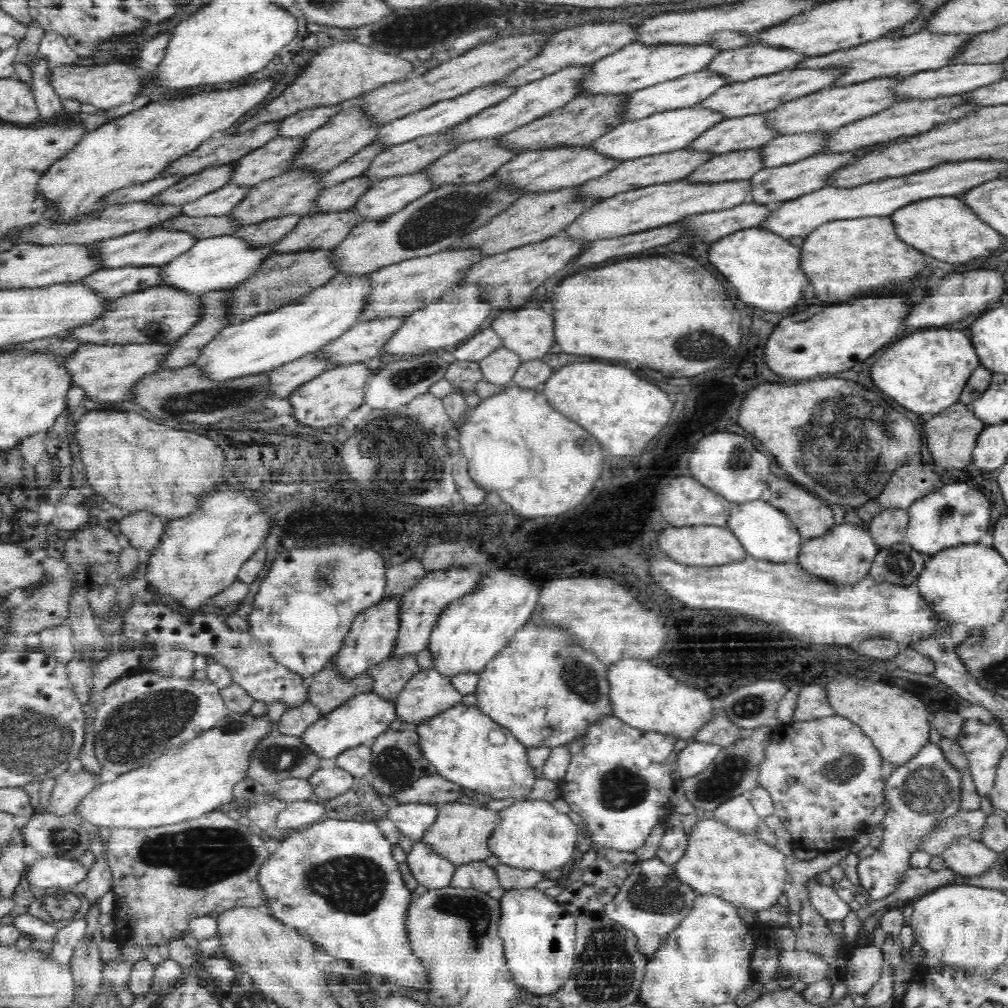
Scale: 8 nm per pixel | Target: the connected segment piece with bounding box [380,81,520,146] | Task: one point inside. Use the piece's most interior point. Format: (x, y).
(446, 113)

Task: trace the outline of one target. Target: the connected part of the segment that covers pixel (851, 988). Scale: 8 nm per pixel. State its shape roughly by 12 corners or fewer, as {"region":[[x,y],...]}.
{"region":[[855,946],[844,981],[848,993],[870,994],[880,976],[881,948]]}

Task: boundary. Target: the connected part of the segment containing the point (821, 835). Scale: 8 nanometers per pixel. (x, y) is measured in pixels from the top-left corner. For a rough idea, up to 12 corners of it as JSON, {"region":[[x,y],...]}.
{"region":[[834,713],[780,722],[758,781],[793,840],[860,836],[884,761]]}

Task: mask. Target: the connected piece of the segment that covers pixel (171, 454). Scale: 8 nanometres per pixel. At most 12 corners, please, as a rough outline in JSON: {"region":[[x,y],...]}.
{"region":[[134,410],[73,434],[88,485],[124,512],[182,516],[214,484],[204,435]]}

